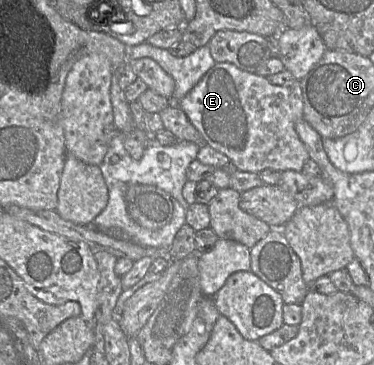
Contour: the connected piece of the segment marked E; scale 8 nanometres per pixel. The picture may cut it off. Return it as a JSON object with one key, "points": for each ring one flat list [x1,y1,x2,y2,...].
{"points":[[216,63,193,89,184,96,178,107,200,133,203,144,228,157,232,170,260,173,266,169,279,172,301,172,310,156,300,140,295,124,303,119,303,96,299,81,274,85,266,77,237,68,232,63]]}

